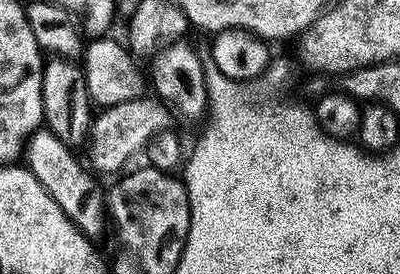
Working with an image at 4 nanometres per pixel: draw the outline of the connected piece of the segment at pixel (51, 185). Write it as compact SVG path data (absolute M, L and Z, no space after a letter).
M41 127L36 132L29 134L27 140L22 146L23 164L42 183L45 191L62 207L66 216L75 223L78 228L84 232L84 236L92 239L95 233L103 225L106 225L106 201L96 190L96 185L92 182L93 176L78 165L77 159L72 155L73 150L64 144L58 135L51 133L47 127Z

